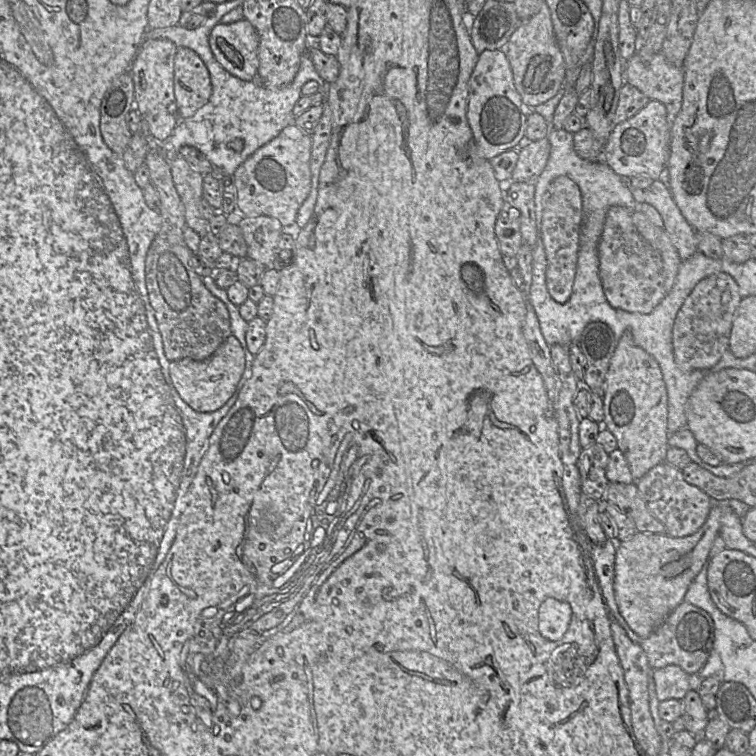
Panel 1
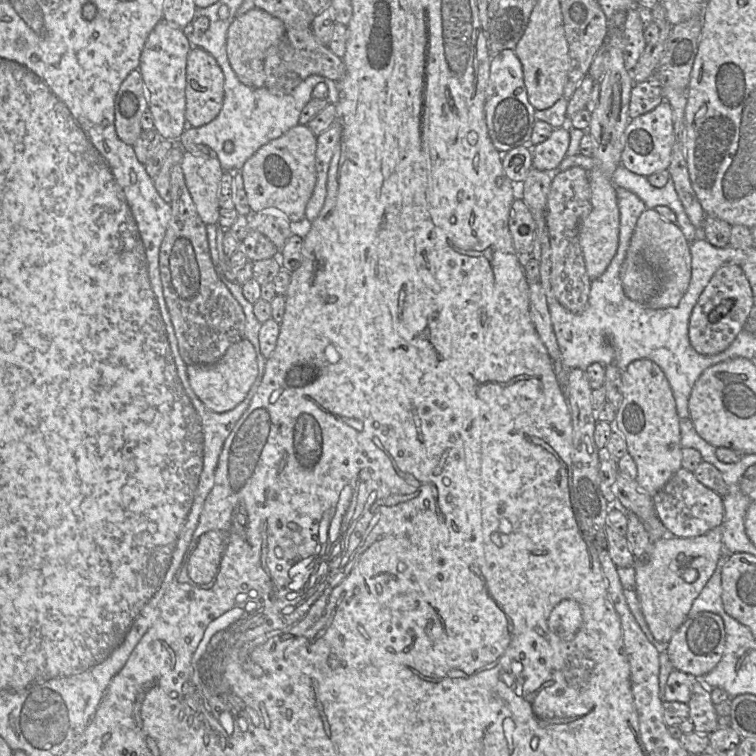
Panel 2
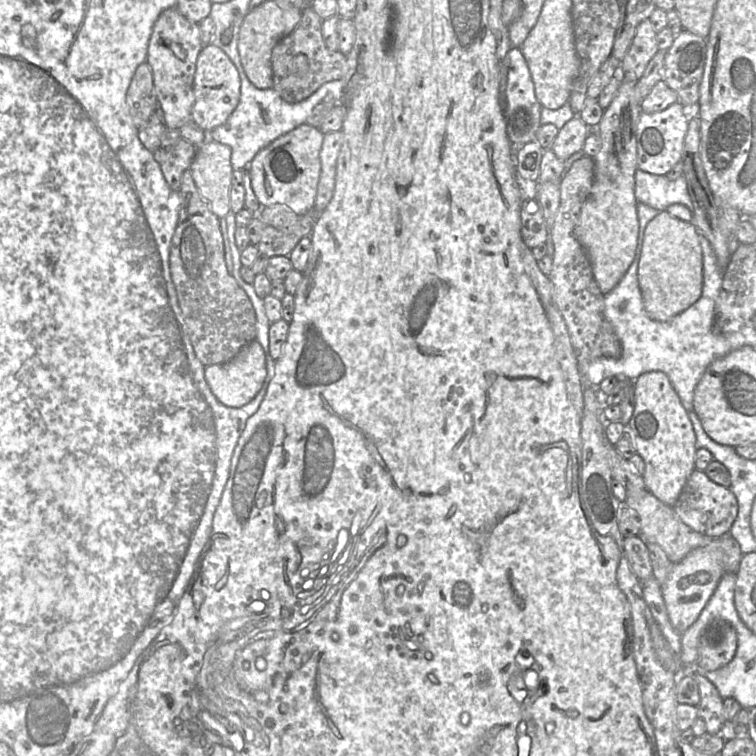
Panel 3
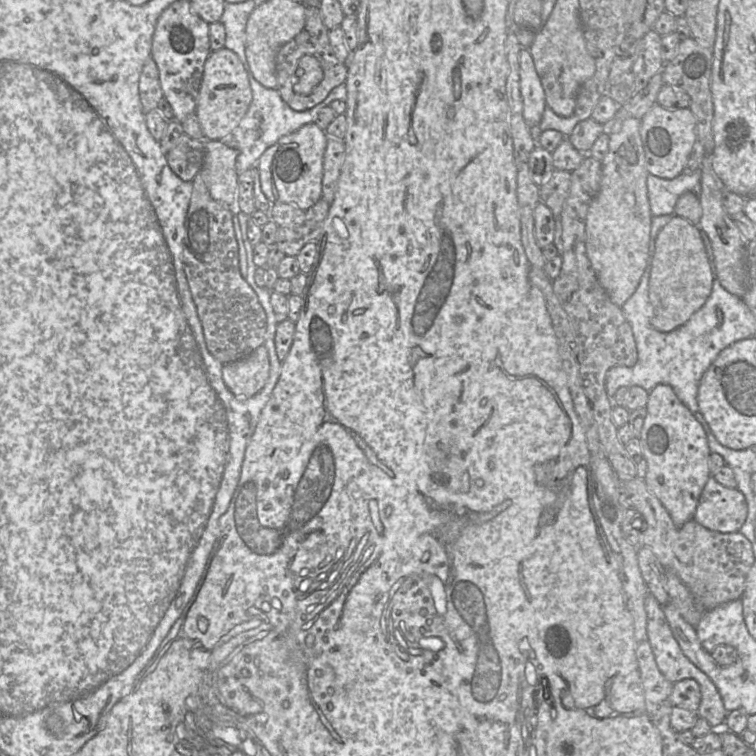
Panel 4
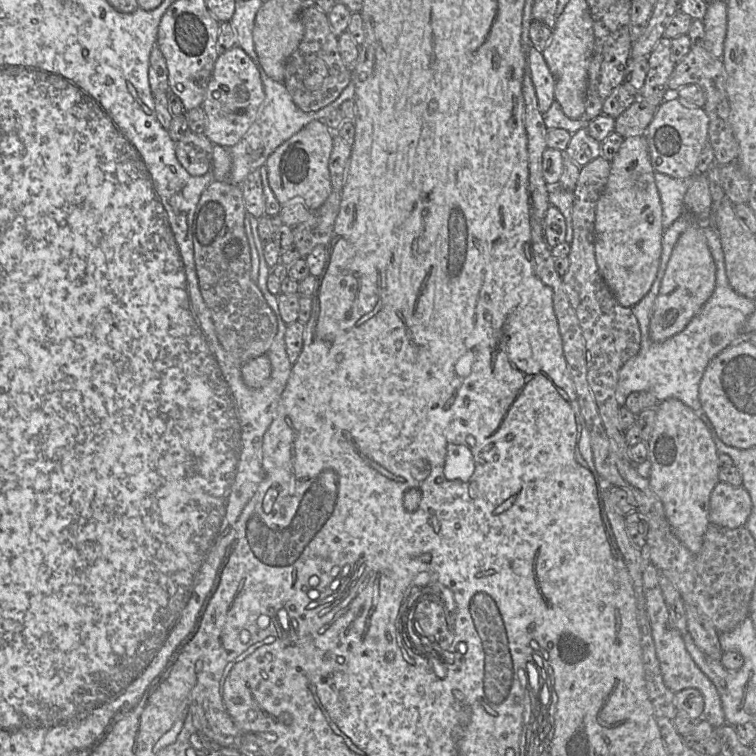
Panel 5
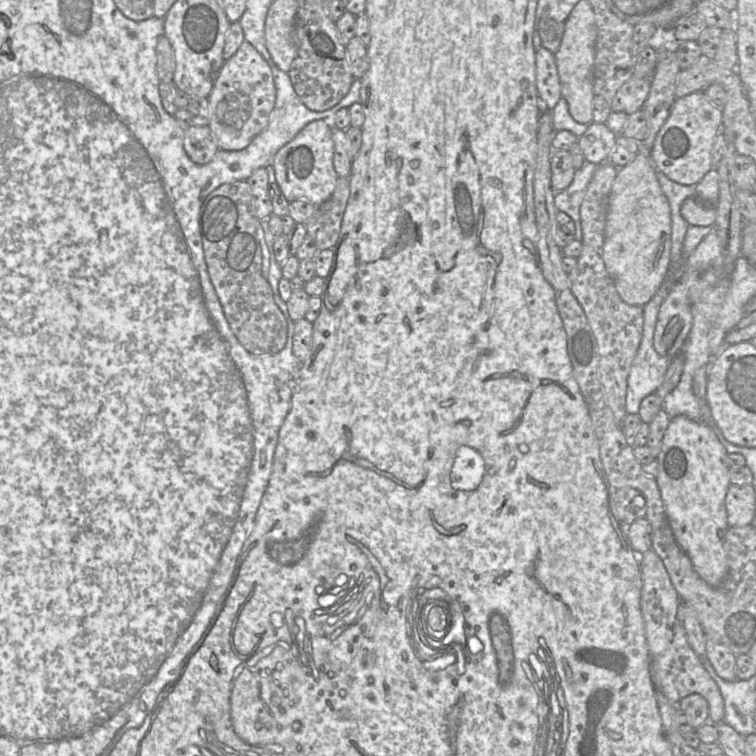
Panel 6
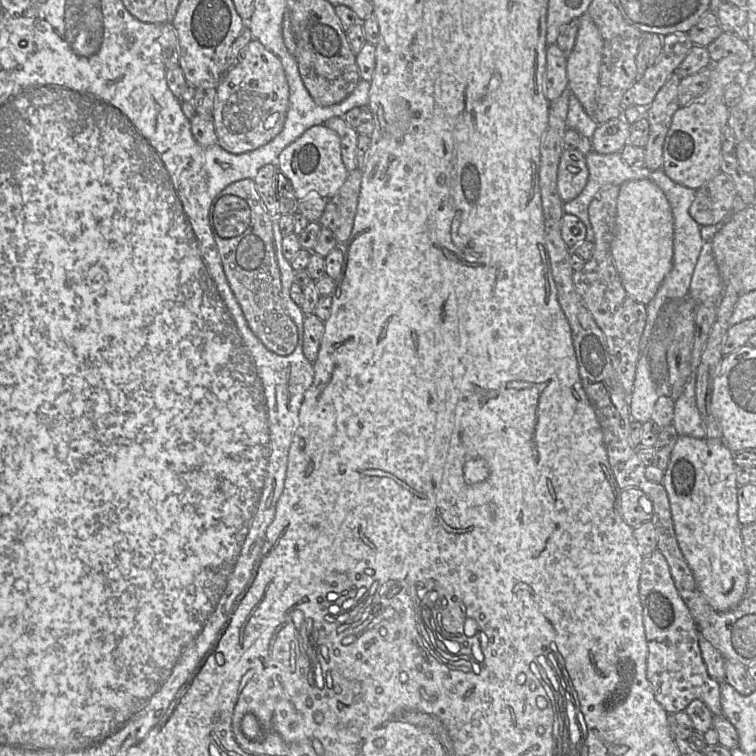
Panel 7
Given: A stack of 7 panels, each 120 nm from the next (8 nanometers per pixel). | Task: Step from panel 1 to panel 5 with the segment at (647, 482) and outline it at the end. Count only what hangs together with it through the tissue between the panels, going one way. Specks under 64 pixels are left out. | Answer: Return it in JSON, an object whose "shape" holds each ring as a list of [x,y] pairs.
{"shape":[[[719,481],[710,495],[711,525],[736,529],[746,525],[752,511],[752,499],[743,486]]]}

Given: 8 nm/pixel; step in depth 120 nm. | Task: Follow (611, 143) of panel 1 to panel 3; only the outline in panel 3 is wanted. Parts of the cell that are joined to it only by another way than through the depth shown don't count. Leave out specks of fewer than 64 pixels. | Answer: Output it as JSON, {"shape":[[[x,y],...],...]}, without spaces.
{"shape":[[[680,103],[672,104],[661,112],[642,113],[637,126],[638,169],[665,176],[679,161],[683,160],[688,125],[689,115]]]}

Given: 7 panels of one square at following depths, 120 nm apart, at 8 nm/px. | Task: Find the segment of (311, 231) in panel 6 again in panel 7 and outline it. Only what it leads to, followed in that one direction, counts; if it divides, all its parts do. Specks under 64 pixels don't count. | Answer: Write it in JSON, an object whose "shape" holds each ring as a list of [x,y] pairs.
{"shape":[[[351,170],[336,195],[325,199],[327,200],[326,206],[318,222],[322,227],[326,227],[334,233],[337,248],[339,248],[339,244],[345,244],[350,238],[357,211],[361,181],[362,170]]]}

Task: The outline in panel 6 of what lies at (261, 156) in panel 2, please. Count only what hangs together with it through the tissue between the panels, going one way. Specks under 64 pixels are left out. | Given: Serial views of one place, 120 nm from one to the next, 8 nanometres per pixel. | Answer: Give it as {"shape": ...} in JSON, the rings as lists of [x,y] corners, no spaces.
{"shape":[[[318,119],[308,123],[278,151],[272,167],[275,180],[289,202],[308,200],[317,206],[330,198],[339,178],[333,164],[334,146],[331,123]]]}

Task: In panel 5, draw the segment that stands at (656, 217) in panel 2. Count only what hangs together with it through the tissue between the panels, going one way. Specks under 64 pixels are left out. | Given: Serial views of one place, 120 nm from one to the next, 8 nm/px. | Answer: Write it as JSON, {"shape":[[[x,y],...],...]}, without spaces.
{"shape":[[[691,224],[681,233],[669,259],[650,321],[650,337],[661,343],[680,333],[712,296],[716,265],[701,224]]]}

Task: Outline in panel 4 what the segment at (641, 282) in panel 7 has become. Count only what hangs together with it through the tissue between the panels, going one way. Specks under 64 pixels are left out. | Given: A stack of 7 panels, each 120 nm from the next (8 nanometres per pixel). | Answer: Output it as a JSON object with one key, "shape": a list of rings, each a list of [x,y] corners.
{"shape":[[[629,118],[622,124],[621,130],[610,136],[609,149],[601,161],[602,178],[599,191],[592,201],[586,221],[586,253],[597,279],[610,300],[617,306],[622,305],[636,291],[648,265],[651,219],[646,167],[646,155],[641,138],[642,121]]]}

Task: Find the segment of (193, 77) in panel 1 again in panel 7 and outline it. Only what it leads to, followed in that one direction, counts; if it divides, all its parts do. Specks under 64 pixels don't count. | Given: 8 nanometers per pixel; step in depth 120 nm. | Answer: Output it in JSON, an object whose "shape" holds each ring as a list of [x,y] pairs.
{"shape":[[[252,39],[241,51],[237,64],[229,69],[216,88],[213,123],[218,143],[233,154],[255,150],[276,137],[283,129],[289,104],[289,85],[280,59],[260,41]]]}

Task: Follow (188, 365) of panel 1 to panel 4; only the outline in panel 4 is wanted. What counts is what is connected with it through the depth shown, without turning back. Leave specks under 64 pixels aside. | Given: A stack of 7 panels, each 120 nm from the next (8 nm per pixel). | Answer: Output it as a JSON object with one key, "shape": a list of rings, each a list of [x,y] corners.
{"shape":[[[264,345],[239,360],[224,364],[222,371],[225,385],[238,398],[251,398],[259,393],[269,374],[269,354]]]}

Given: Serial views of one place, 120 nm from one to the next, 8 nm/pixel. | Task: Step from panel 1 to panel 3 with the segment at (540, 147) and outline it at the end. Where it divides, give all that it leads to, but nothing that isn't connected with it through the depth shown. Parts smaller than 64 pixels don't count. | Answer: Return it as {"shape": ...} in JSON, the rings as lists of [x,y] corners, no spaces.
{"shape":[[[575,116],[559,130],[551,150],[559,159],[566,161],[575,153],[582,152],[592,129],[579,116]]]}

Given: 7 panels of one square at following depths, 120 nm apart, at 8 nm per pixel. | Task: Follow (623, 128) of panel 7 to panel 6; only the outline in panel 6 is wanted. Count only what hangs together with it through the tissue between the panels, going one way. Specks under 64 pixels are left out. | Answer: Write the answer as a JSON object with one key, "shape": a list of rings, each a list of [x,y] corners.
{"shape":[[[590,123],[587,131],[578,138],[578,145],[586,161],[601,164],[609,161],[617,136],[605,123]]]}

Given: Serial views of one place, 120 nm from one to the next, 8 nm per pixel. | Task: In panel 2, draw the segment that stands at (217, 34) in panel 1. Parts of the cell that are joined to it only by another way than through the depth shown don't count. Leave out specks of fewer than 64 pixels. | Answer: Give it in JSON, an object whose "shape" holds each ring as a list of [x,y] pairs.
{"shape":[[[254,8],[237,17],[227,32],[227,56],[238,79],[251,88],[265,87],[264,63],[269,49],[286,34],[284,23],[269,13]]]}

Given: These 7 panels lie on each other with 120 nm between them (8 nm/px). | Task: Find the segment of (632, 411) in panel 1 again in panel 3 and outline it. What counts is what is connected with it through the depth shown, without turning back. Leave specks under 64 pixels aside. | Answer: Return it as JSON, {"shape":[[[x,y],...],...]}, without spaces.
{"shape":[[[649,371],[634,381],[633,414],[626,426],[636,453],[645,463],[642,475],[645,488],[658,500],[673,506],[695,468],[696,435],[688,412],[668,376]]]}

